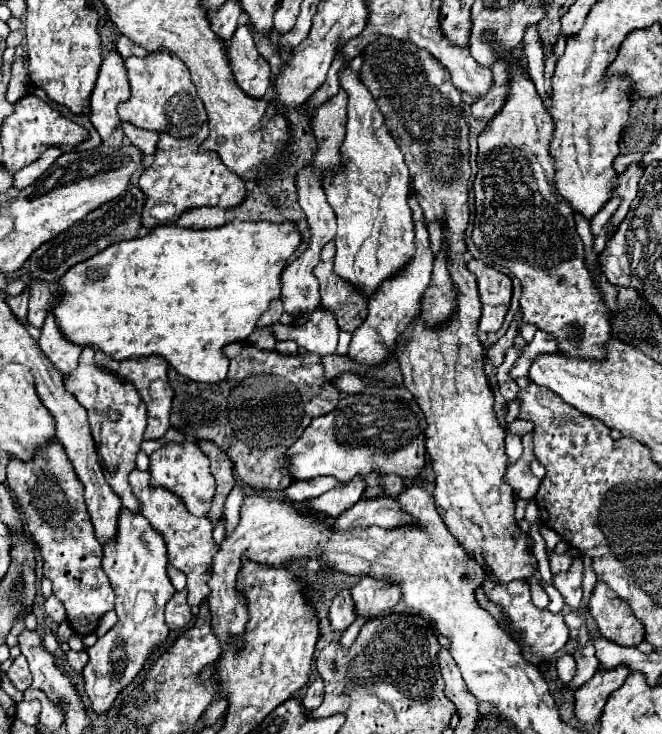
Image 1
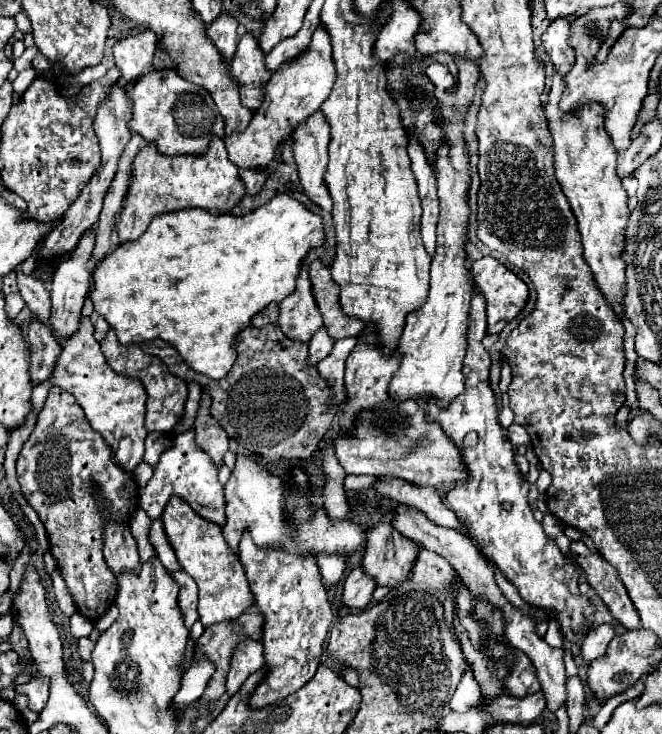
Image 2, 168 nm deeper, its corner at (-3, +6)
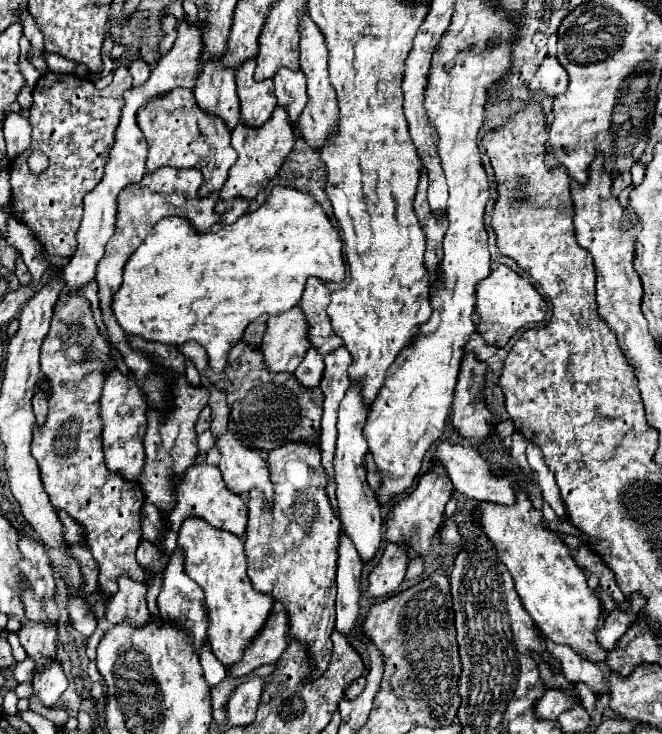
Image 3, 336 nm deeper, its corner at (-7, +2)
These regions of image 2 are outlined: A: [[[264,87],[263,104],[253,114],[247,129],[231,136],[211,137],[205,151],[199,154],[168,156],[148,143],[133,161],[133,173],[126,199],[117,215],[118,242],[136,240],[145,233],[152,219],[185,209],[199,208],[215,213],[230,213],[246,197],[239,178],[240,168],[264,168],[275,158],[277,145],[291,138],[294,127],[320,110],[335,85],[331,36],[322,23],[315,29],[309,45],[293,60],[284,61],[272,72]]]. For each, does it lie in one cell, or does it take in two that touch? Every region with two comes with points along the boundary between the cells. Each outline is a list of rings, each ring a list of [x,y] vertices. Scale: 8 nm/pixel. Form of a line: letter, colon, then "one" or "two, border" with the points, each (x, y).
A: two, border (223, 138), (228, 159), (240, 167)

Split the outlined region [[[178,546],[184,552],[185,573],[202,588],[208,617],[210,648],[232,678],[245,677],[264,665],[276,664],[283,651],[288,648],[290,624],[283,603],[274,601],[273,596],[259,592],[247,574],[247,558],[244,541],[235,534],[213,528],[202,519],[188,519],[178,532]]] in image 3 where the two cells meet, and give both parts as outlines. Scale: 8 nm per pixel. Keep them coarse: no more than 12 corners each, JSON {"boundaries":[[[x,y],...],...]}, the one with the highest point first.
{"boundaries":[[[188,519],[185,573],[202,588],[210,648],[227,670],[273,610],[244,541]],[[276,601],[262,632],[227,669],[245,677],[276,664],[288,648],[290,624]]]}

